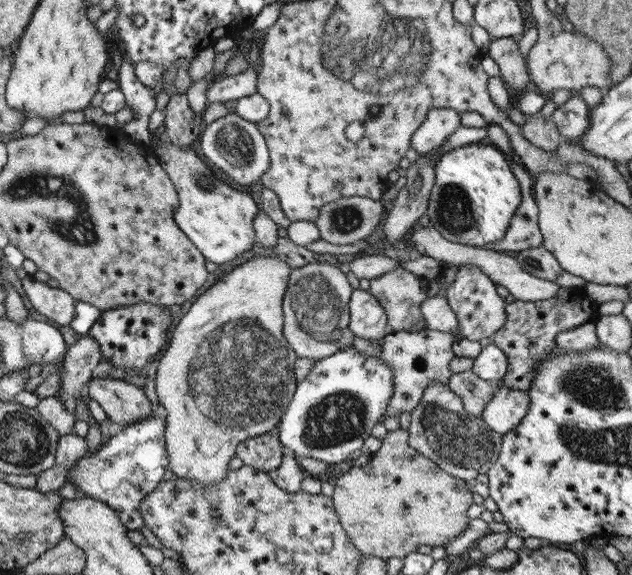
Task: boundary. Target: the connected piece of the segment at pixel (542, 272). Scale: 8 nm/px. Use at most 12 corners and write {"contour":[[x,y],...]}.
{"contour":[[543,246],[513,256],[522,270],[563,289],[585,287]]}

